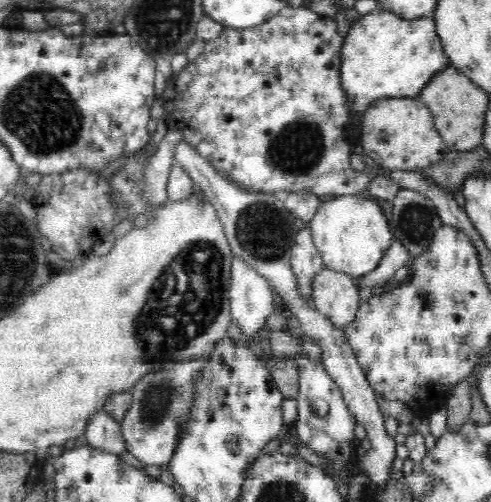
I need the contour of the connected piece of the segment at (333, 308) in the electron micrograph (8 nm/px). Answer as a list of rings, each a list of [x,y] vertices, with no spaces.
[[[324,268],[314,276],[314,307],[337,327],[353,323],[362,300],[356,278]]]

